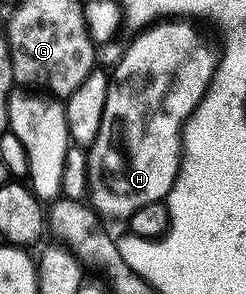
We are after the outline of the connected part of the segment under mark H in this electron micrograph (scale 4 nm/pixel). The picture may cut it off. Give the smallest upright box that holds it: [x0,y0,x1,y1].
[88,17,219,220]

